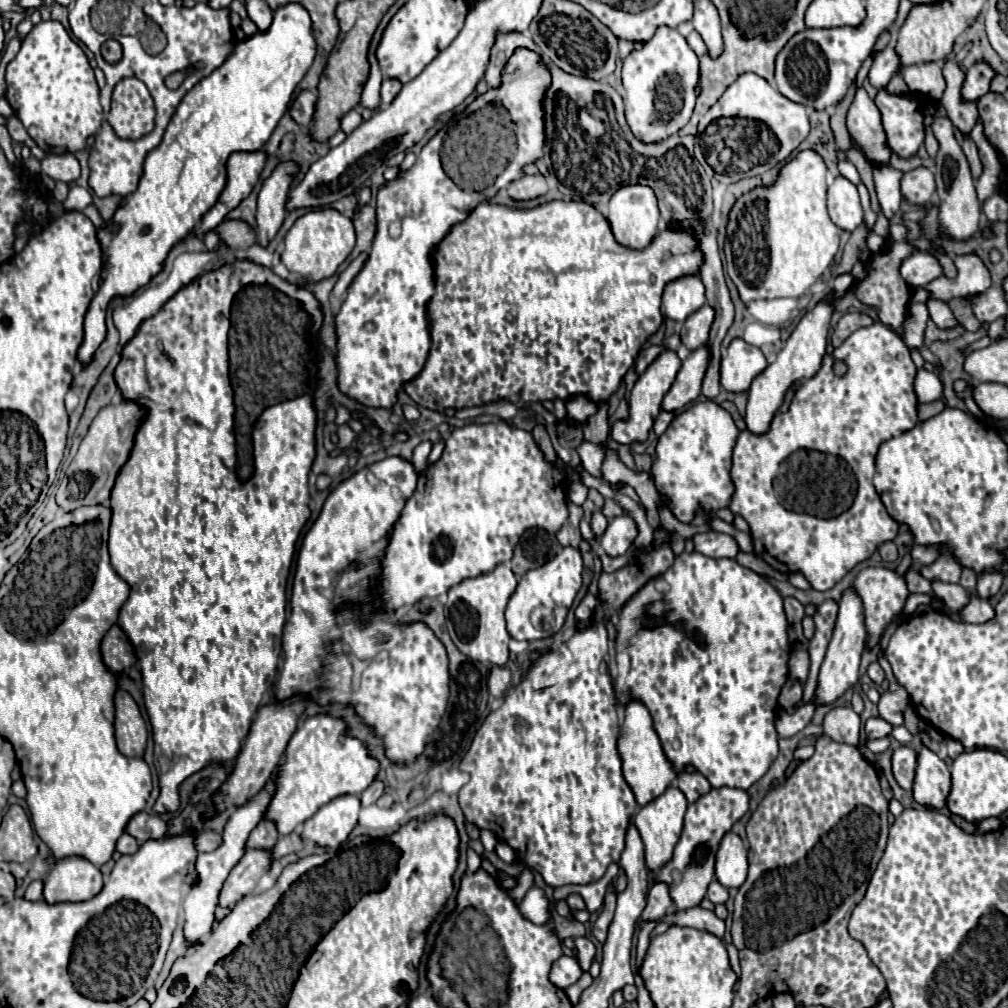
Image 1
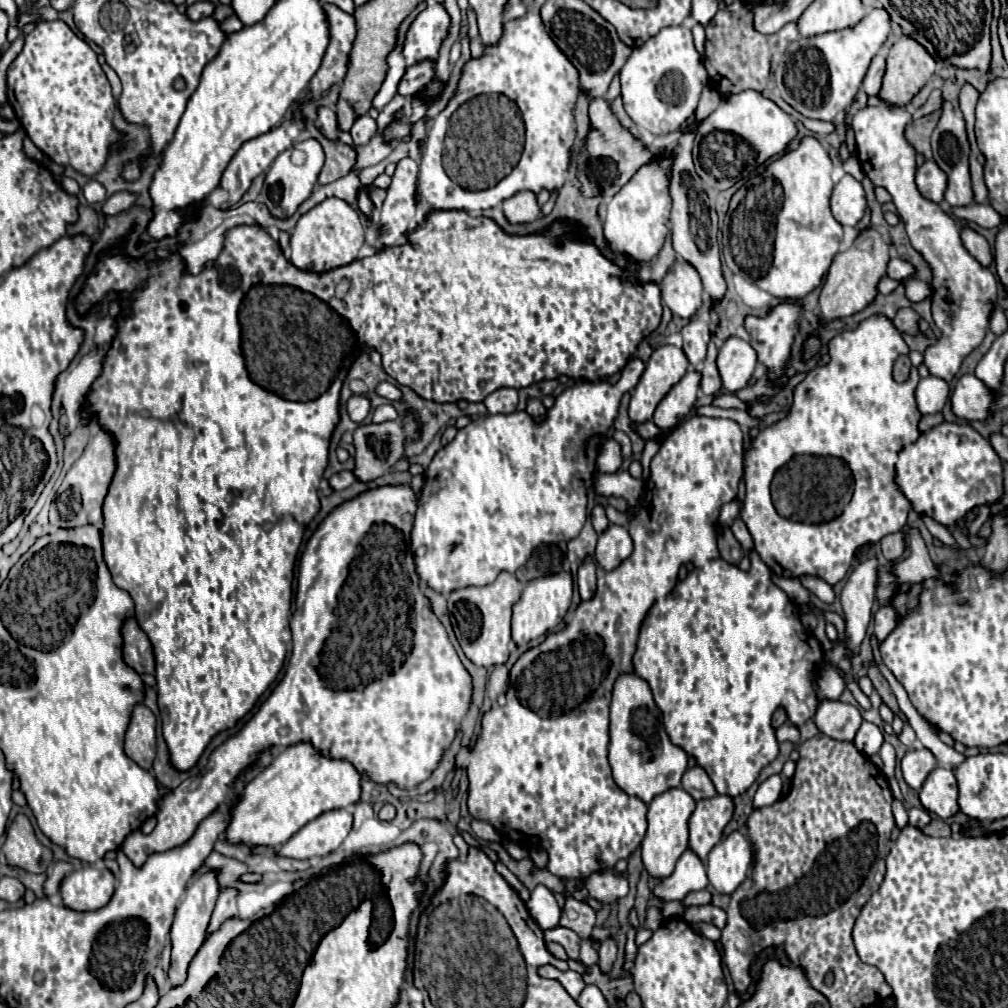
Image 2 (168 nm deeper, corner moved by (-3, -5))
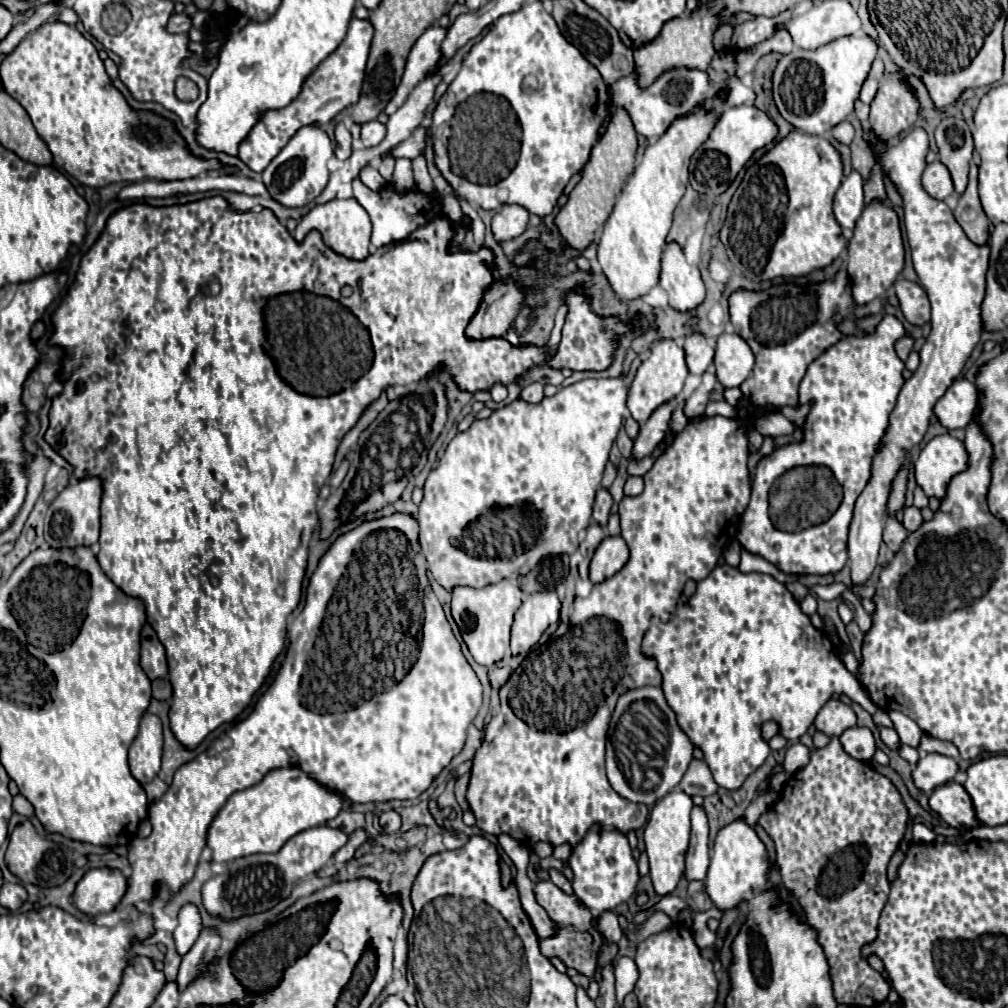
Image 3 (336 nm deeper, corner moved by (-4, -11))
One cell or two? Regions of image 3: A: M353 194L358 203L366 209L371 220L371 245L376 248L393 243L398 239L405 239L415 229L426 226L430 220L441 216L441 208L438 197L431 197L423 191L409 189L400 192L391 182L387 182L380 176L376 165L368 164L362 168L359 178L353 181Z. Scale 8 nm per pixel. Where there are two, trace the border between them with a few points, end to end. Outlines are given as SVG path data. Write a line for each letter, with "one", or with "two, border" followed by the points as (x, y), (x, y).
A: two, border (359, 177), (372, 189), (378, 189), (382, 185), (387, 184)

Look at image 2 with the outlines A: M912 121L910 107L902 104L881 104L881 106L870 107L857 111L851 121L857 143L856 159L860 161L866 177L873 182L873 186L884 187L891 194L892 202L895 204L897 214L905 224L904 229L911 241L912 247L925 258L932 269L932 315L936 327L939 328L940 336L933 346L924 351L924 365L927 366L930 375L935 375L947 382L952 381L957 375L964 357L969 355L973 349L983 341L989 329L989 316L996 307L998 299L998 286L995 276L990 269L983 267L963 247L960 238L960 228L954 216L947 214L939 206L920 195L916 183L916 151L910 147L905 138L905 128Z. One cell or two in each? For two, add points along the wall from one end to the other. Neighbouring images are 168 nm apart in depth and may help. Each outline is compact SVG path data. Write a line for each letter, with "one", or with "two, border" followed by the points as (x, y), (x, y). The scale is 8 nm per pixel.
A: one

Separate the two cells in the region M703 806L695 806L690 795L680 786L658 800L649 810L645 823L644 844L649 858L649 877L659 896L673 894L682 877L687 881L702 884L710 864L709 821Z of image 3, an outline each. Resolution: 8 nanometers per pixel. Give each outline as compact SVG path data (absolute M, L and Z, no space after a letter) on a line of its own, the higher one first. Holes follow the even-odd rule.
M676 786L649 810L644 829L644 844L650 862L649 877L659 896L673 894L678 881L684 875L685 858L691 834L691 812L694 807L690 795L684 793L680 786Z
M695 806L691 812L691 834L685 858L683 877L687 881L702 884L710 864L709 821L703 806Z

